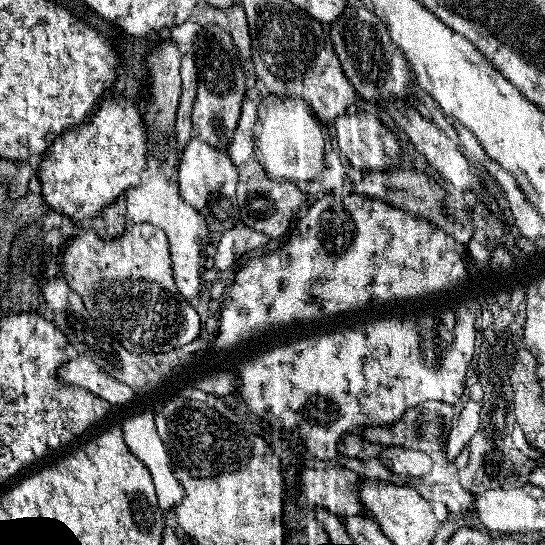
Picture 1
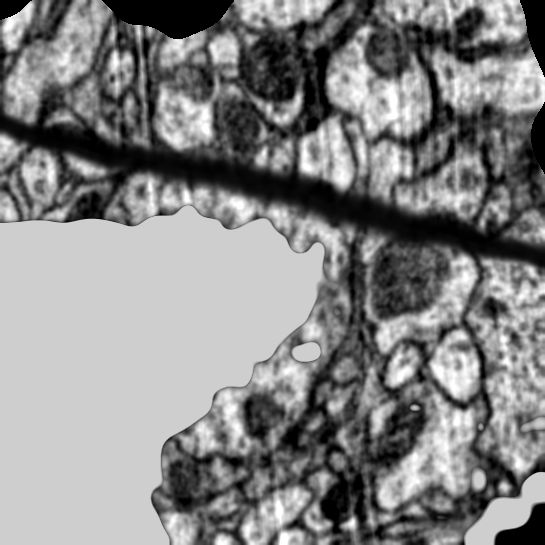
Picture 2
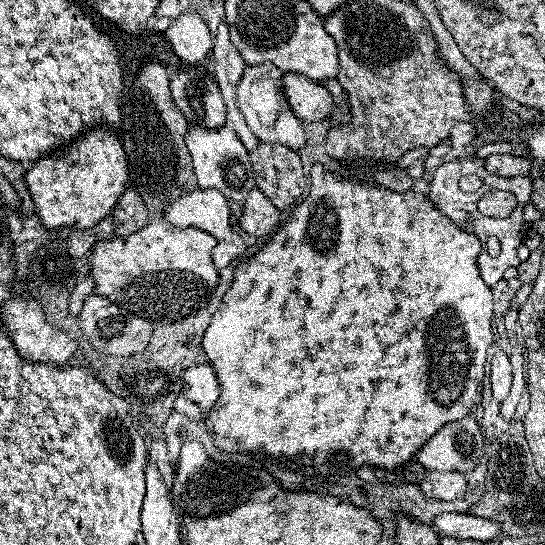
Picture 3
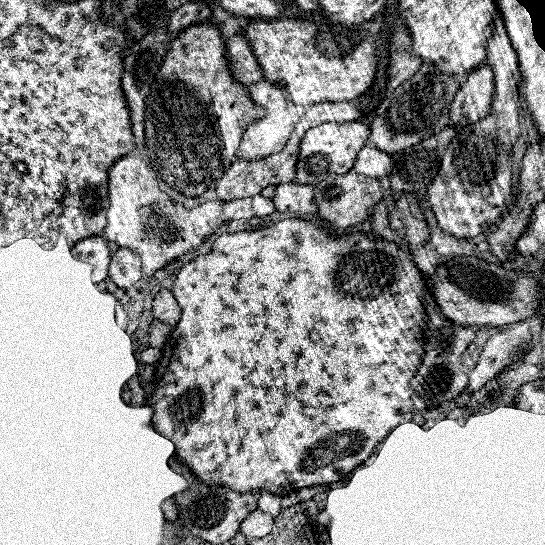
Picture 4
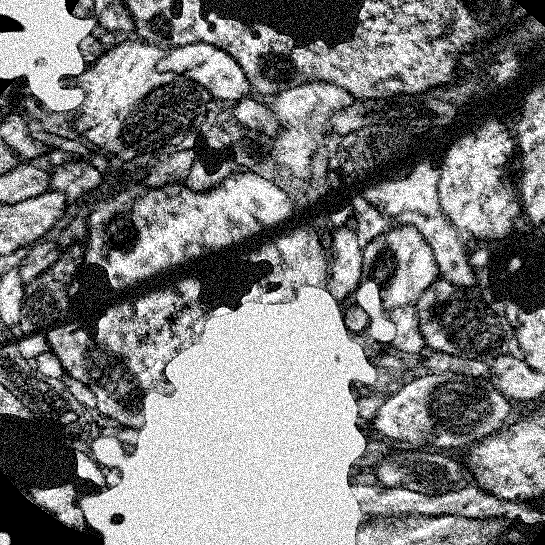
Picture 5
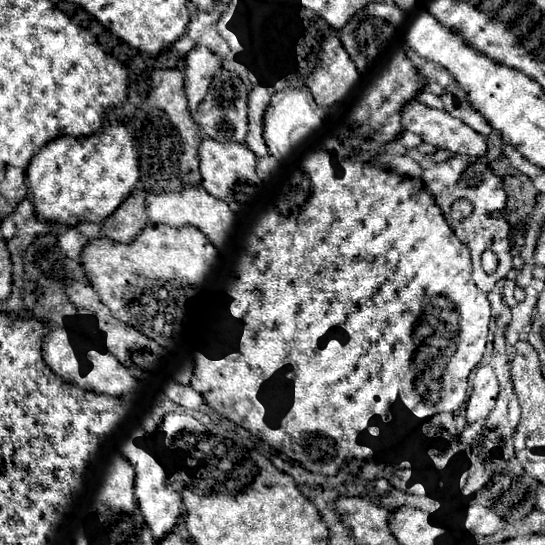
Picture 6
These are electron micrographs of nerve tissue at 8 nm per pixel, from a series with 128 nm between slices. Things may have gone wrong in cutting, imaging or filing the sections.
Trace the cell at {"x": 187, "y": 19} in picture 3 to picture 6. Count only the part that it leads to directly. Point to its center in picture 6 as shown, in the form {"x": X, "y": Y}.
{"x": 202, "y": 63}

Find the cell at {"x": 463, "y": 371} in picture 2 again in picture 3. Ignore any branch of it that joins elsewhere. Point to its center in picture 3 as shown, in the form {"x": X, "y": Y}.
{"x": 162, "y": 530}

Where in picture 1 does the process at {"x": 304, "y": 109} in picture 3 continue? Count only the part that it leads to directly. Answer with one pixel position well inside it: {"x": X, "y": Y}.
{"x": 365, "y": 141}

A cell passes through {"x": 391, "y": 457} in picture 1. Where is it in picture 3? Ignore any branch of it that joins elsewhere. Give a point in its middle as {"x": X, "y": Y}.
{"x": 442, "y": 486}

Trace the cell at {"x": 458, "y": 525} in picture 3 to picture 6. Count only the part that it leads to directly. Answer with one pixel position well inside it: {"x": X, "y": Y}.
{"x": 479, "y": 520}

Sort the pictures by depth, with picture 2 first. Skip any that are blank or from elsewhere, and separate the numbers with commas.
2, 4, 5, 1, 6, 3

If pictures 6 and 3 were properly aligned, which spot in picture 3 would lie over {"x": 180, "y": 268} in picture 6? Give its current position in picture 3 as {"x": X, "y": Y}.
{"x": 163, "y": 250}

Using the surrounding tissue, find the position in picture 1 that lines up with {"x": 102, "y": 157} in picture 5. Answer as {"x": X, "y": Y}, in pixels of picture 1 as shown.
{"x": 269, "y": 469}

